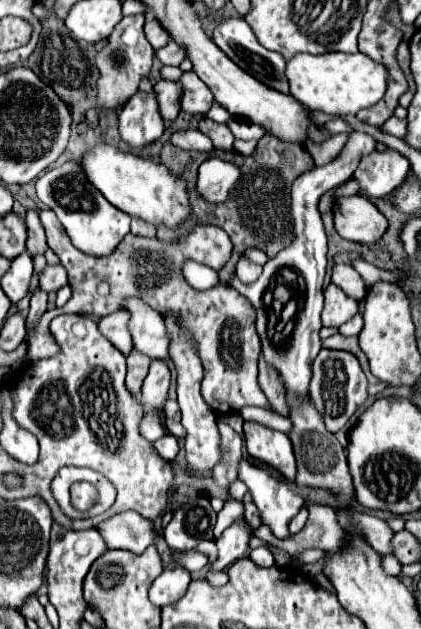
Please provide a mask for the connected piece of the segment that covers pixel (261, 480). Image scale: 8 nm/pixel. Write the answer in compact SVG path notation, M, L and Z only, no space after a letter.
M244 457L240 459L238 463L238 479L242 483L246 483L256 507L260 509L260 515L262 515L262 523L270 525L272 533L278 537L278 539L286 539L290 537L290 531L288 531L288 523L290 519L302 509L304 505L304 499L302 495L298 495L294 489L292 489L292 483L286 481L286 479L278 479L270 473L270 469L266 467L260 467L260 465L254 465L250 461L246 461Z

